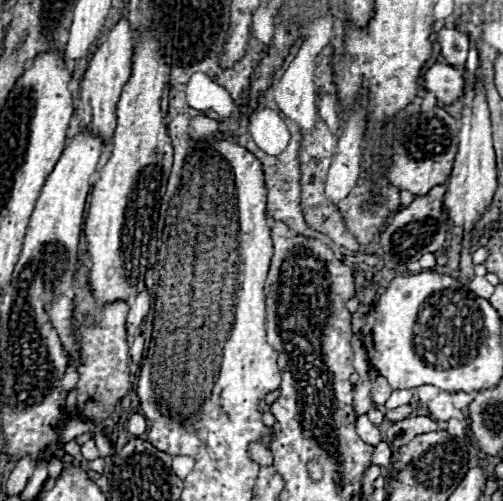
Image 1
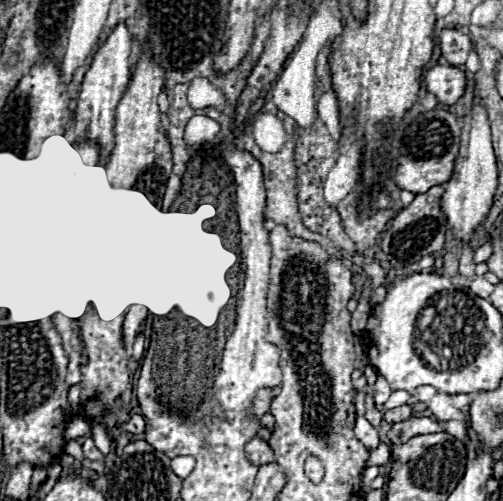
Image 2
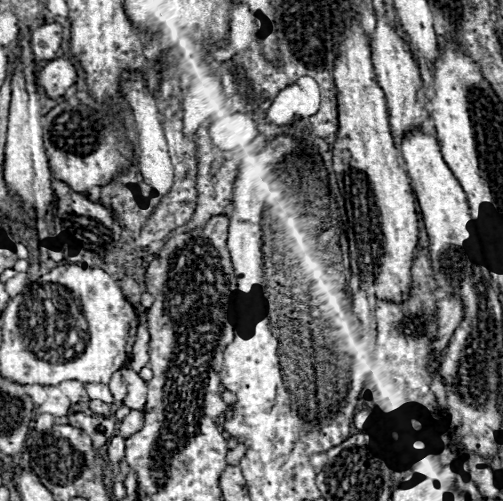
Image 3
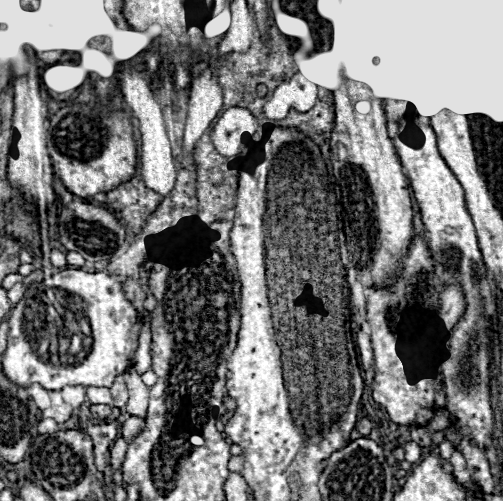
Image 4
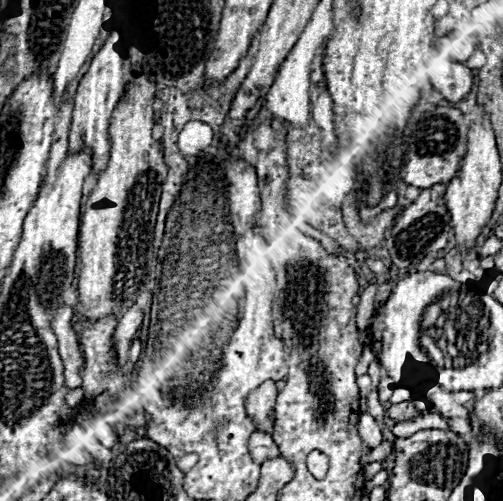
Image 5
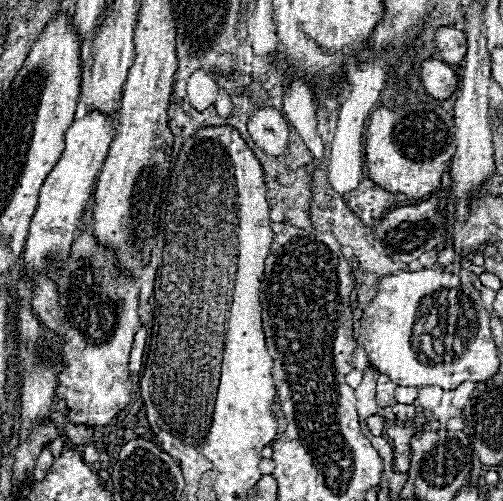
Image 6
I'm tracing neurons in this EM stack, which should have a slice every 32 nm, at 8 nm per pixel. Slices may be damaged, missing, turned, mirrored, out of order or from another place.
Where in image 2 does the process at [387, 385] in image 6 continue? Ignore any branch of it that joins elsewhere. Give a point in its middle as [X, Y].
[381, 391]

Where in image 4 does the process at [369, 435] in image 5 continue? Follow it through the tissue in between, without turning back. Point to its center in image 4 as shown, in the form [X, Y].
[128, 429]

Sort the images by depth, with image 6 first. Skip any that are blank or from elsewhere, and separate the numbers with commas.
6, 4, 3, 1, 2, 5

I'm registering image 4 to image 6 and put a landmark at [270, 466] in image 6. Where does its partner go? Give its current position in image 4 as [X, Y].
[232, 466]

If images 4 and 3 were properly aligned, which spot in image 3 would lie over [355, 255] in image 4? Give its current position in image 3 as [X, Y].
[358, 260]

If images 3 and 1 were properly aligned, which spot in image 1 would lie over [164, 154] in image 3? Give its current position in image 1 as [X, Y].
[335, 159]

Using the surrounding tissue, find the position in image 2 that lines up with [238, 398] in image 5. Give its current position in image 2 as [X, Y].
[234, 402]

